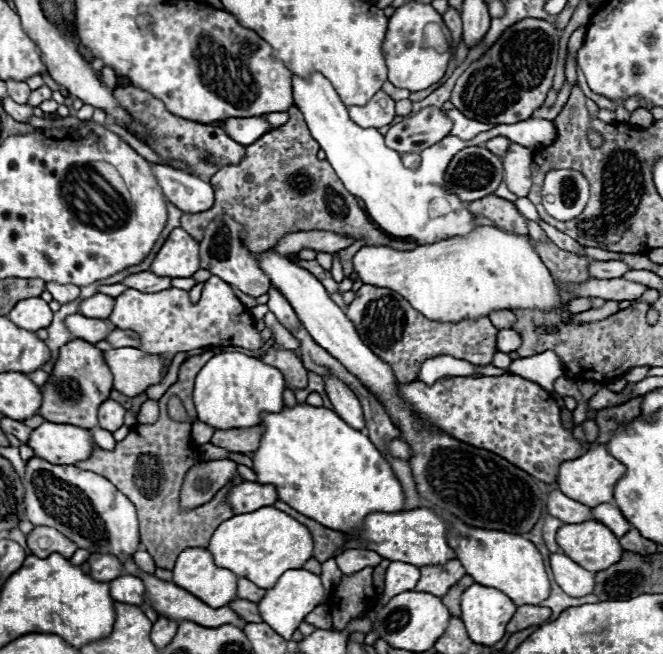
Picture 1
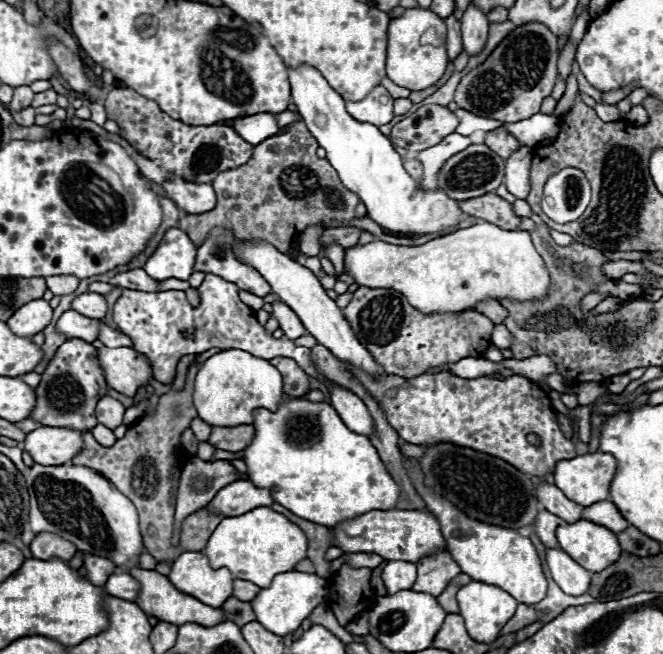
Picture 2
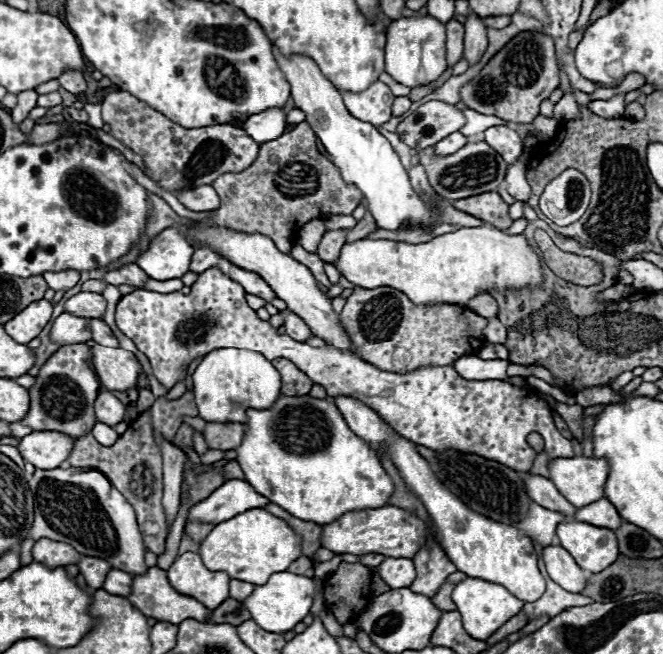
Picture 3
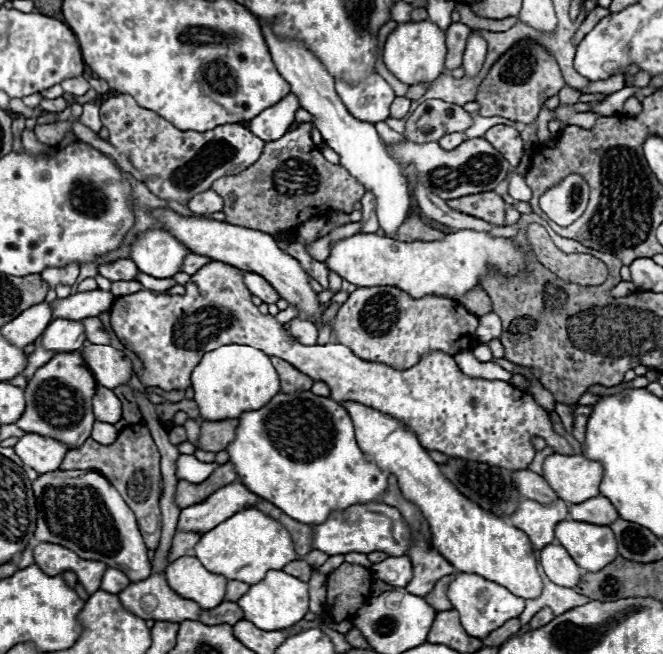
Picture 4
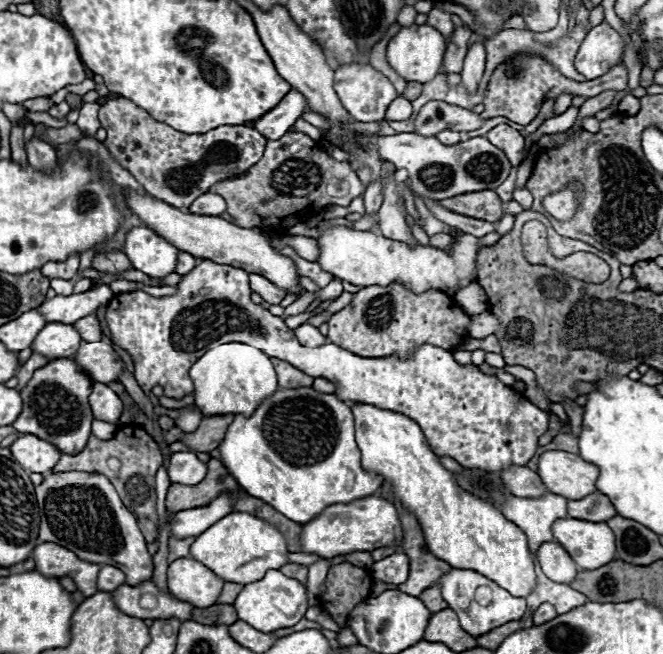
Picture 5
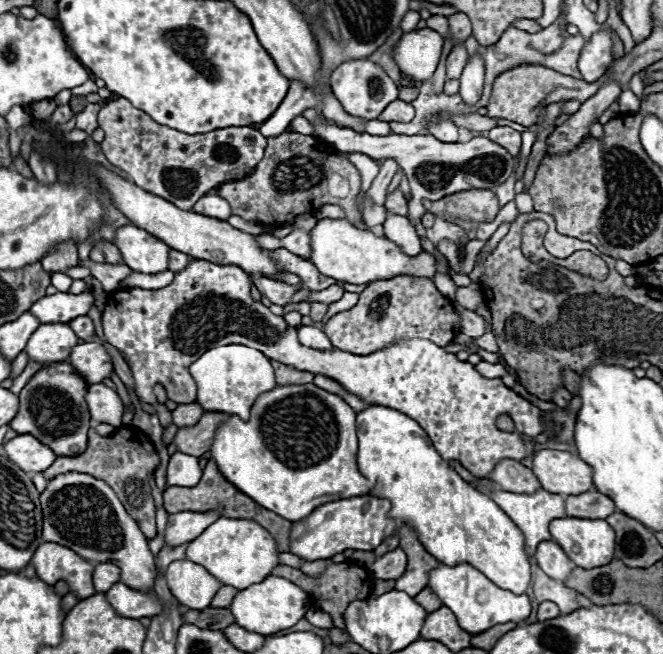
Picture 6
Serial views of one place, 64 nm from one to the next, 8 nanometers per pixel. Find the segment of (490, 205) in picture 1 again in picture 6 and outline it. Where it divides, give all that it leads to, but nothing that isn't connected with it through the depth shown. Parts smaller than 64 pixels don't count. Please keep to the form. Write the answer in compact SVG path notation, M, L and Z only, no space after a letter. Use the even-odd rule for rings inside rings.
M468 190L446 196L444 200L424 200L422 202L428 212L436 214L438 218L464 218L464 220L494 220L500 204L492 190Z

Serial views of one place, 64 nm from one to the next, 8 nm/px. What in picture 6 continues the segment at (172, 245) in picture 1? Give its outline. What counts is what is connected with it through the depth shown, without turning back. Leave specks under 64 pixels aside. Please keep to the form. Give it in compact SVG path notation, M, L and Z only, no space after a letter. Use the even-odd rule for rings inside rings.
M136 226L118 228L116 246L124 256L124 262L136 272L158 274L168 270L172 248L142 228Z

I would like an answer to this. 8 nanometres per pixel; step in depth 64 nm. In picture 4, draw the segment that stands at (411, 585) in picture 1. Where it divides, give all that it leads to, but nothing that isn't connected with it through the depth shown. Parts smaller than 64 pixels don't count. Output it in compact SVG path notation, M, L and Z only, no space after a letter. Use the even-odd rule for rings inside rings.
M390 556L380 564L374 564L370 570L374 572L376 578L396 588L404 588L412 580L412 562L408 556L398 556L398 558Z

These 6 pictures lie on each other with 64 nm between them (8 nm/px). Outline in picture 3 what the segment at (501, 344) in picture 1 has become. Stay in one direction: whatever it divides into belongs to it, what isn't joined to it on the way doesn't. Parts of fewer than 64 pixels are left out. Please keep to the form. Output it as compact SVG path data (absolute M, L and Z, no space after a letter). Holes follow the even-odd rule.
M498 318L488 320L488 326L484 328L484 336L490 344L506 344L506 328L500 324Z

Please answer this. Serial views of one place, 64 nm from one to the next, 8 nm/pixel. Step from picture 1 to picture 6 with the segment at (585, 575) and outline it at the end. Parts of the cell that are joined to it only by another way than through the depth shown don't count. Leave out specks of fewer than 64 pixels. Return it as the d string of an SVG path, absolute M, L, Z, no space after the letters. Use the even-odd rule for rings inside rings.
M552 540L540 542L534 556L536 556L538 566L540 566L552 580L564 582L564 580L570 576L572 568L574 568L572 560L570 560L570 558L564 554L564 550L562 550L556 542L552 542Z

